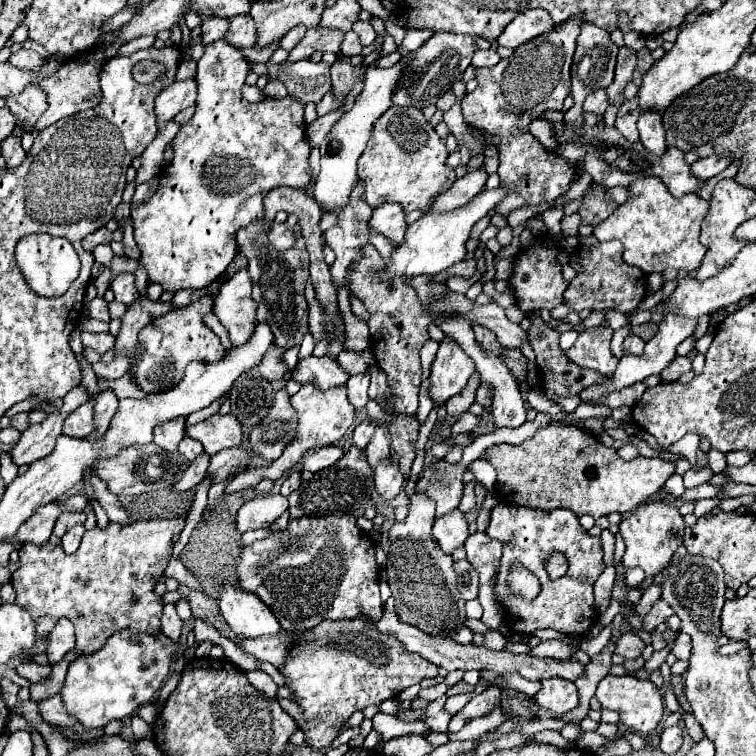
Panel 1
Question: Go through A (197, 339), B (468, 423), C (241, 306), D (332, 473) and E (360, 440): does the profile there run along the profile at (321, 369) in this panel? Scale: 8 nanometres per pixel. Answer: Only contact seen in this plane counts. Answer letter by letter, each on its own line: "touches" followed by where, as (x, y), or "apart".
A: apart
B: apart
C: apart
D: apart
E: apart

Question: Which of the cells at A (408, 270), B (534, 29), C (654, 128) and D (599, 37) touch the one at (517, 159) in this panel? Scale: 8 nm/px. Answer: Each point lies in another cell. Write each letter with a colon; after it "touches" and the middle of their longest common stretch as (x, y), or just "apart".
A: touches (501, 200)
B: touches (535, 37)
C: apart
D: touches (572, 58)

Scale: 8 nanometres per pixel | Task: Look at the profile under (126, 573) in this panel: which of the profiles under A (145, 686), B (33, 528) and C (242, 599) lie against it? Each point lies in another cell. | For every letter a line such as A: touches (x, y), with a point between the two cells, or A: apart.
A: touches (116, 633)
B: touches (35, 544)
C: apart

